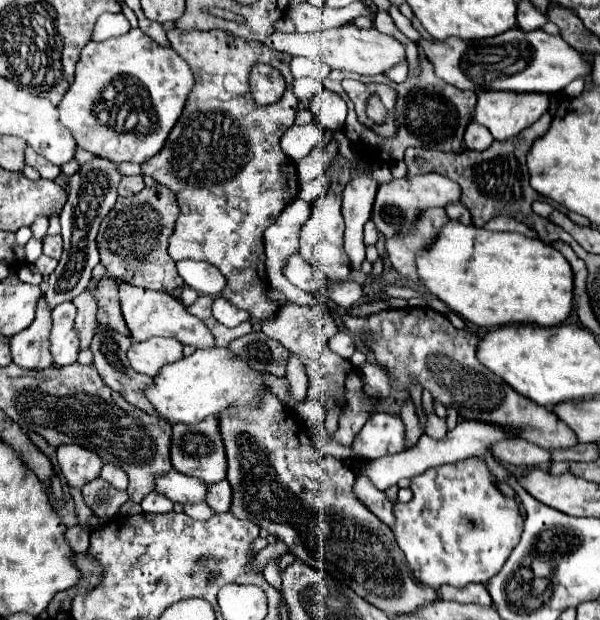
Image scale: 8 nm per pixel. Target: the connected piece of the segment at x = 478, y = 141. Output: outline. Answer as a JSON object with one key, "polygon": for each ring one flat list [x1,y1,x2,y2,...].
{"polygon":[[471,120,471,124,465,130,465,146,469,150,479,150,481,152,481,150,489,148,493,140,495,138,489,134,489,130,485,130,485,126,481,126,479,122]]}

